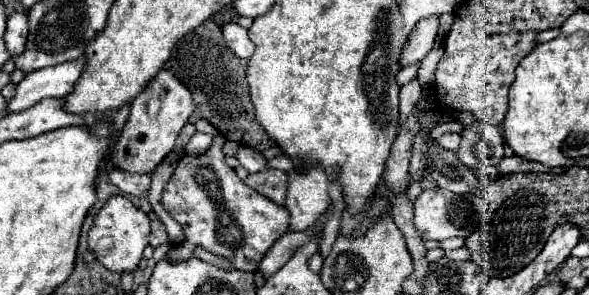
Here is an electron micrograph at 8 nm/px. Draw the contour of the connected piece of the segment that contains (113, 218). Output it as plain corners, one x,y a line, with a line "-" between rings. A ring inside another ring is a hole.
116,195
116,197
110,197
110,201
106,201
106,205
96,215
94,227
90,229
90,235
88,235
88,245
106,269
122,275
126,271
134,273
138,269
142,251
148,245
148,235
150,235
148,215
144,215
144,211
134,207
132,201
128,201
126,197

